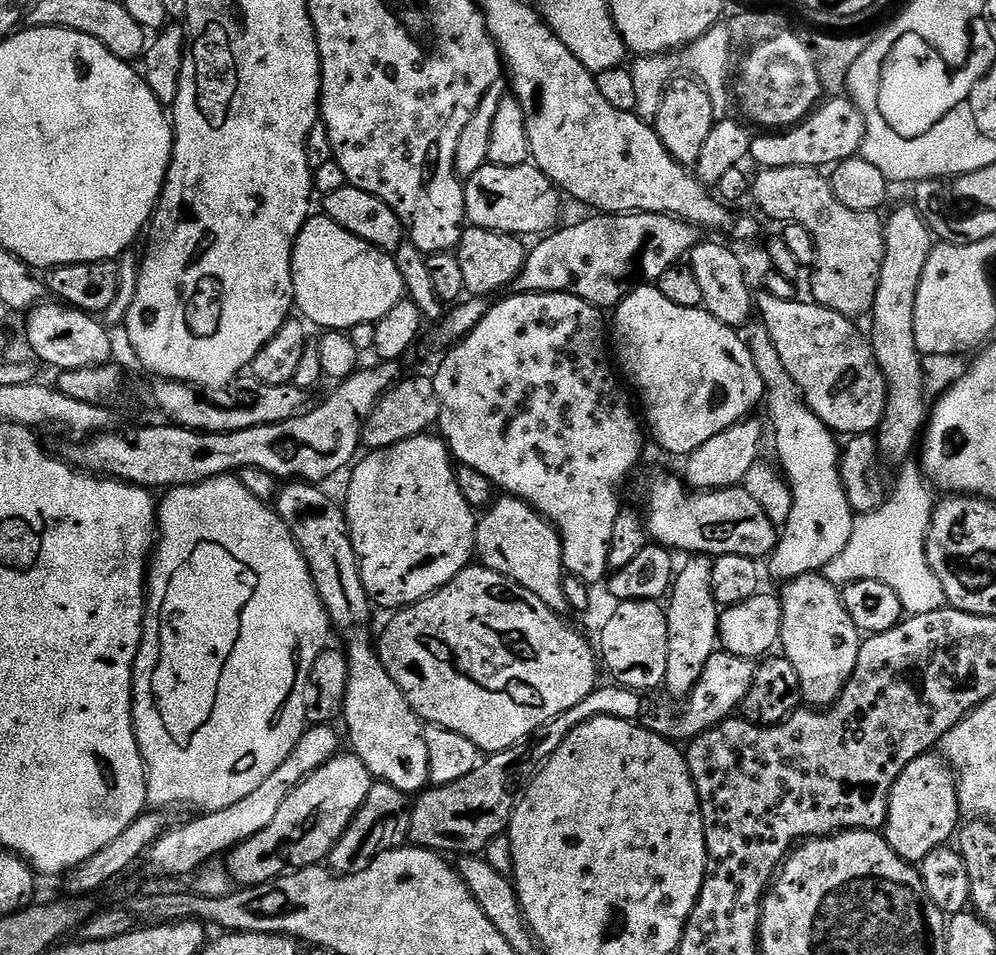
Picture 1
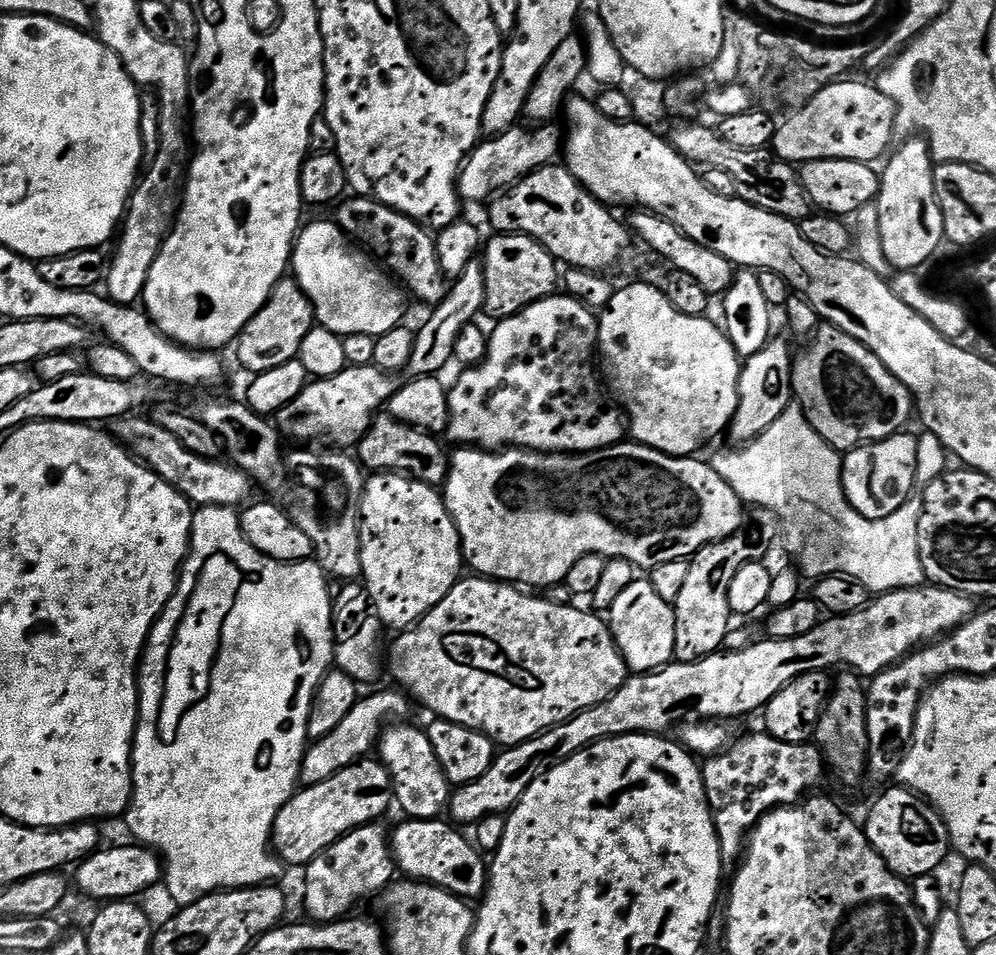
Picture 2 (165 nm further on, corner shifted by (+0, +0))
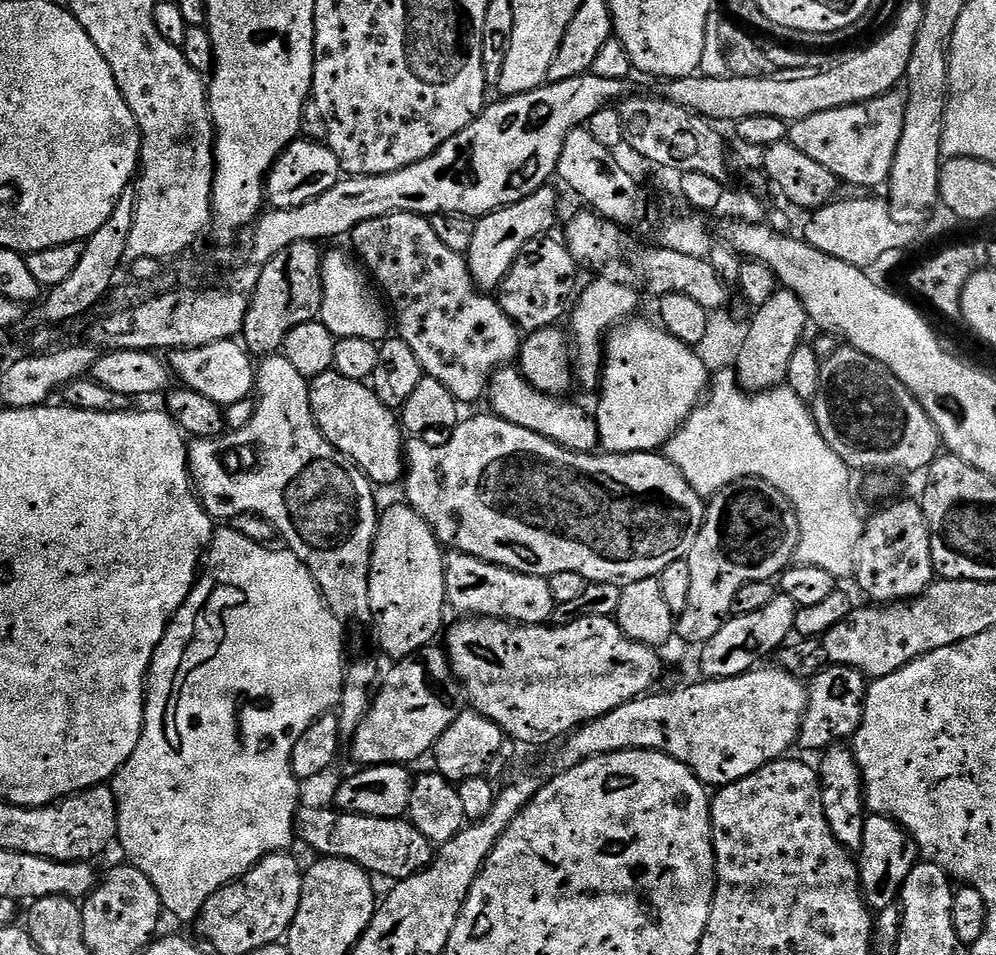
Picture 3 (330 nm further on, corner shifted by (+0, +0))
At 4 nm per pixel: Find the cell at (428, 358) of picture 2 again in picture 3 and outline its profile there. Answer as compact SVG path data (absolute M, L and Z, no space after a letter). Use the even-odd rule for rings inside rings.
M545 186L518 202L508 204L505 208L496 208L476 220L474 238L470 242L466 259L470 274L482 292L492 294L499 289L510 266L514 266L514 258L518 258L526 242L537 240L540 236L553 231L552 227L555 226L556 220L552 217L552 211L555 208L556 192L552 186Z

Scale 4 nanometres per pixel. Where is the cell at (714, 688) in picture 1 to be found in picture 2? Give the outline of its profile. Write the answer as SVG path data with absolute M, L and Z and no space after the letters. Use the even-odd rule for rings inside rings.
M921 586L919 588L896 588L869 599L868 605L862 610L851 612L845 616L828 616L821 619L809 633L794 638L775 640L763 638L757 642L750 642L745 648L735 650L721 650L712 656L707 656L694 662L681 664L673 662L659 668L657 672L637 672L629 675L628 679L618 686L618 690L606 702L598 702L598 706L590 706L578 714L571 716L566 722L555 724L547 728L533 740L521 744L505 747L497 755L495 762L478 778L469 784L461 784L451 793L451 819L457 825L475 825L477 820L487 816L507 814L516 807L517 802L526 794L530 782L538 779L542 773L558 766L573 752L581 752L599 740L609 740L615 736L635 736L637 734L664 734L667 728L675 729L685 722L732 722L735 716L748 716L751 712L759 713L786 686L807 672L828 672L832 668L843 666L861 677L871 678L896 664L904 656L909 656L917 648L939 640L941 636L962 626L974 615L973 597L962 592L955 592L949 588L939 586Z

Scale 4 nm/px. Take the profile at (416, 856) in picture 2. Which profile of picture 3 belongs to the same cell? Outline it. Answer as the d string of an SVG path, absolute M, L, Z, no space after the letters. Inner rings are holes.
M301 807L296 813L295 831L316 851L317 857L337 856L362 866L369 874L385 876L388 882L405 880L427 868L434 859L434 846L407 819L374 818L329 808Z

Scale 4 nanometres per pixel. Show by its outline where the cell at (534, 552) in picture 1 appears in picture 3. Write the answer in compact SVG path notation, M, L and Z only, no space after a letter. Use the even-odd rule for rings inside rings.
M472 416L461 419L455 428L451 429L445 444L423 444L420 438L412 438L406 444L406 475L402 481L402 489L408 497L408 507L416 511L432 528L441 545L449 549L473 555L474 558L485 560L488 563L500 564L512 571L526 575L550 577L554 574L582 574L582 578L593 584L633 584L635 580L659 577L670 562L678 562L687 558L698 534L704 525L706 511L705 497L700 496L694 486L684 477L682 470L672 464L667 455L655 452L631 452L618 454L597 450L595 452L572 452L568 448L556 444L550 438L538 434L534 430L526 430L522 426L514 426L514 422L506 422L500 416Z

